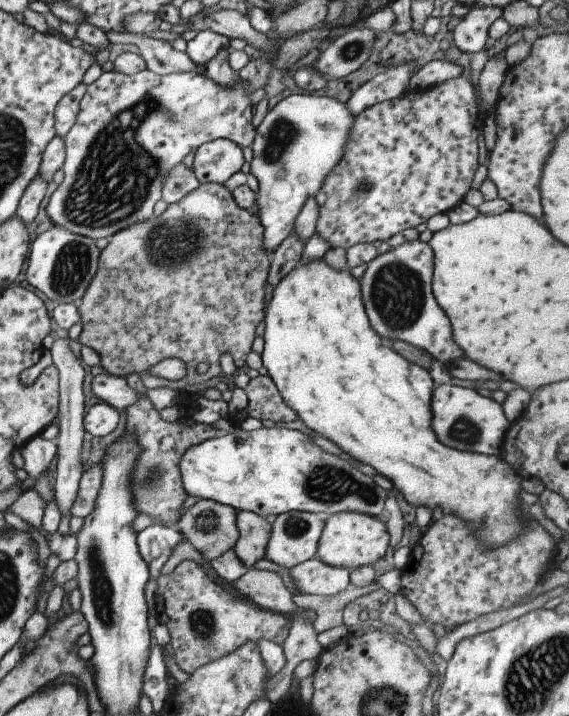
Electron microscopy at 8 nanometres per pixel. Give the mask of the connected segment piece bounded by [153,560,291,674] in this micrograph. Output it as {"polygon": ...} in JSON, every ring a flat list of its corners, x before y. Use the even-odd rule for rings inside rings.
{"polygon":[[182,560,169,574,161,574,156,592,153,615,167,627,169,650,175,657,177,668,185,674,195,672,199,666,205,666,247,642,256,644,257,640,266,639,282,646,291,626,291,614,279,614,248,599,232,596,218,582,209,580,194,561]]}

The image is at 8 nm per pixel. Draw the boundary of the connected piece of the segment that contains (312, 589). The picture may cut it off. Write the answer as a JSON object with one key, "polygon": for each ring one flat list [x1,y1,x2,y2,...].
{"polygon":[[315,555,289,568,289,574,299,594,331,596,345,590,350,582,348,569,323,564]]}

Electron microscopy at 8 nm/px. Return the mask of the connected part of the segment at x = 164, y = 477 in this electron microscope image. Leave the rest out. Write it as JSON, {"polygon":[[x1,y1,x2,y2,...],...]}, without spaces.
{"polygon":[[133,372,124,379,127,386,137,394,137,400,125,408,123,430,137,434,137,442,141,446,141,454,135,460,131,480,129,480,133,504,135,504,139,514,148,515,155,524,174,528,179,516,181,516,182,503,187,498,187,494,183,490,180,467,177,466,177,462,181,462,181,456,189,446,195,446,208,438,218,436,220,431,215,430,211,424,185,421,184,419,171,423,163,421,159,412,145,398,145,394,143,394,145,388,141,384,139,376]]}

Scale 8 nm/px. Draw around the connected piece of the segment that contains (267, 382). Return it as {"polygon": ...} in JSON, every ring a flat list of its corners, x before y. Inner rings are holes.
{"polygon":[[257,375,249,378,247,385,243,388,246,394,246,408,238,417,251,417,257,420,271,420,272,422,291,422,297,417,293,410,289,410,277,387,269,378,269,375]]}

